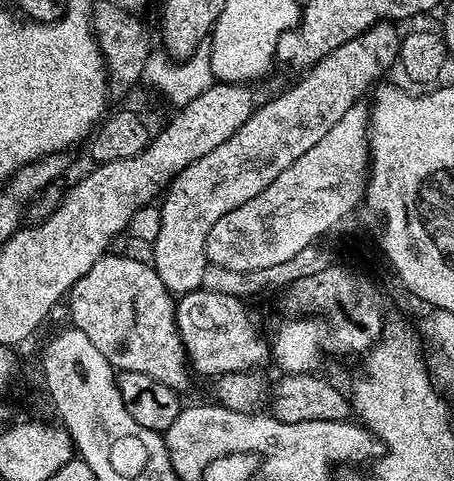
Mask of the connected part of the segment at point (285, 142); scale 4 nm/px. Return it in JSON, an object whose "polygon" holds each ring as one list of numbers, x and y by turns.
{"polygon":[[393,23,373,25,367,32,343,43,341,47,335,47,331,55,327,55,302,76,306,76,302,81,295,82,290,89,285,89,278,97,271,98,266,105,265,102,260,104,235,135,231,135,210,154,203,155,203,158,197,159,195,163,189,164,187,168,177,173,172,184,166,186,163,200,160,202,161,226,159,235,151,243,153,249,151,264,170,293,182,295,194,292,206,284,205,244,207,235,211,235,211,227,215,227,215,223,219,223,219,219,223,219,227,211,243,207,247,199,253,199,264,187,275,183,280,173,287,171,287,167,291,167,291,163,295,163,299,155,311,151,311,147,315,147,315,143,319,143,319,139,323,139,323,135,327,135,327,131,331,131,331,127,335,127,335,123,343,119,343,114,358,104,365,92,366,94,370,92,369,84,372,81,380,82,382,80,380,77,392,65,394,67,398,64,403,37,401,33,397,34,397,29,398,26]]}

